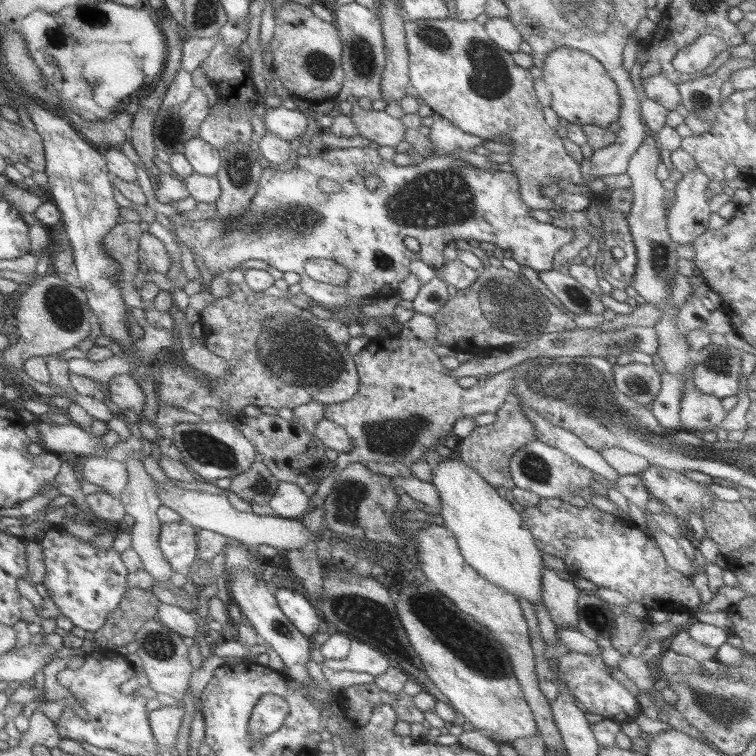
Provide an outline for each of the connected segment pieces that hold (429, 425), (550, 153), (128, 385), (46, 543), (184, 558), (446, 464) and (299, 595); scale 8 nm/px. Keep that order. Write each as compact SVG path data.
M415 313L406 324L402 325L401 332L396 336L370 338L369 343L354 356L361 381L357 394L350 400L325 405L325 418L345 428L351 438L351 449L348 452L339 453L339 457L334 462L333 471L320 479L318 490L314 496L311 496L307 512L323 504L331 492L335 476L348 464L402 463L410 468L416 460L424 459L423 454L426 450L435 449L435 444L443 442L451 435L456 420L463 416L473 418L478 414L496 412L504 404L515 379L515 366L488 376L485 380L480 379L470 388L462 388L458 385L458 379L451 375L451 370L444 367L440 362L440 357L434 353L434 347L438 345L441 345L438 341L438 321L434 320L433 316Z
M404 17L404 20L410 89L413 89L418 93L418 101L421 105L429 106L434 113L446 118L446 120L448 120L454 127L461 129L462 132L468 135L486 139L487 141L497 141L497 138L500 138L500 136L506 136L506 138L509 138L508 145L512 145L514 147L514 151L508 154L510 157L510 161L508 163L512 164L512 166L516 169L514 176L518 179L518 192L520 192L520 198L522 198L522 202L524 202L526 206L530 207L532 211L548 211L551 208L555 208L554 204L552 204L551 198L544 198L544 196L541 196L541 187L544 188L548 186L551 183L550 180L556 180L557 183L572 183L575 185L582 184L582 182L584 182L584 180L582 180L581 164L576 162L572 156L566 153L566 149L564 149L564 145L562 144L562 138L560 138L557 132L550 128L550 126L545 122L543 114L544 108L535 94L532 74L524 68L519 68L516 64L514 64L514 60L512 59L510 53L502 50L502 48L499 48L496 44L494 44L494 42L490 41L483 24L475 20L458 20L451 19L450 17L436 20L408 20Z
M121 374L111 382L108 392L109 403L119 410L132 410L138 414L144 412L148 396L132 374Z
M63 523L46 534L41 543L48 570L44 585L51 599L77 626L97 633L120 608L124 596L130 590L131 573L123 560L123 554L114 547L110 550L98 549L92 544L93 540L78 540L68 534Z
M188 522L164 525L161 548L176 573L187 576L199 554L199 536Z
M450 455L432 469L430 482L436 487L441 500L438 513L444 520L444 527L456 538L463 560L492 585L514 595L516 599L527 600L534 607L540 605L543 553L536 548L522 514L498 495L496 487L488 484L461 460Z
M280 586L277 600L284 613L309 638L317 634L321 616L309 598L299 589Z

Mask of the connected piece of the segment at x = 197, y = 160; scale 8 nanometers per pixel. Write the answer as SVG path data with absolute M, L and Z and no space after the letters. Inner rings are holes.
M197 137L187 142L185 153L196 173L218 176L223 165L223 156L219 148L207 140Z

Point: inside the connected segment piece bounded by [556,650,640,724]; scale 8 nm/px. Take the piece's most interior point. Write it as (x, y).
(590, 680)

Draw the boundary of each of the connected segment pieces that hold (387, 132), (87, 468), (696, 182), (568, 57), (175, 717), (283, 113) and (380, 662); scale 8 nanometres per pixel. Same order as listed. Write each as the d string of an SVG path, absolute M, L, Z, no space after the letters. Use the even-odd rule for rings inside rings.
M354 102L349 117L360 136L379 146L396 147L404 141L407 131L402 120L392 118L385 111L378 112L362 102Z
M90 457L81 468L82 479L102 488L116 498L121 498L129 487L130 471L127 460L109 457Z
M694 169L677 181L676 196L667 210L667 231L678 244L692 244L693 240L709 230L709 200L706 189L711 181L702 170Z
M566 47L556 48L543 60L542 80L552 94L550 108L558 117L580 126L592 124L607 129L612 123L618 122L622 114L622 99L618 85L610 78L601 62L586 52Z
M166 706L151 711L150 718L157 741L164 749L171 750L178 744L178 736L184 724L186 710L183 707Z
M281 106L267 110L264 124L267 133L280 136L287 141L298 140L307 131L307 117L303 107L300 110L290 110Z
M352 640L351 650L346 658L336 661L325 661L324 665L334 672L342 672L344 670L364 672L364 674L370 674L370 676L376 678L390 667L390 660L369 644Z

